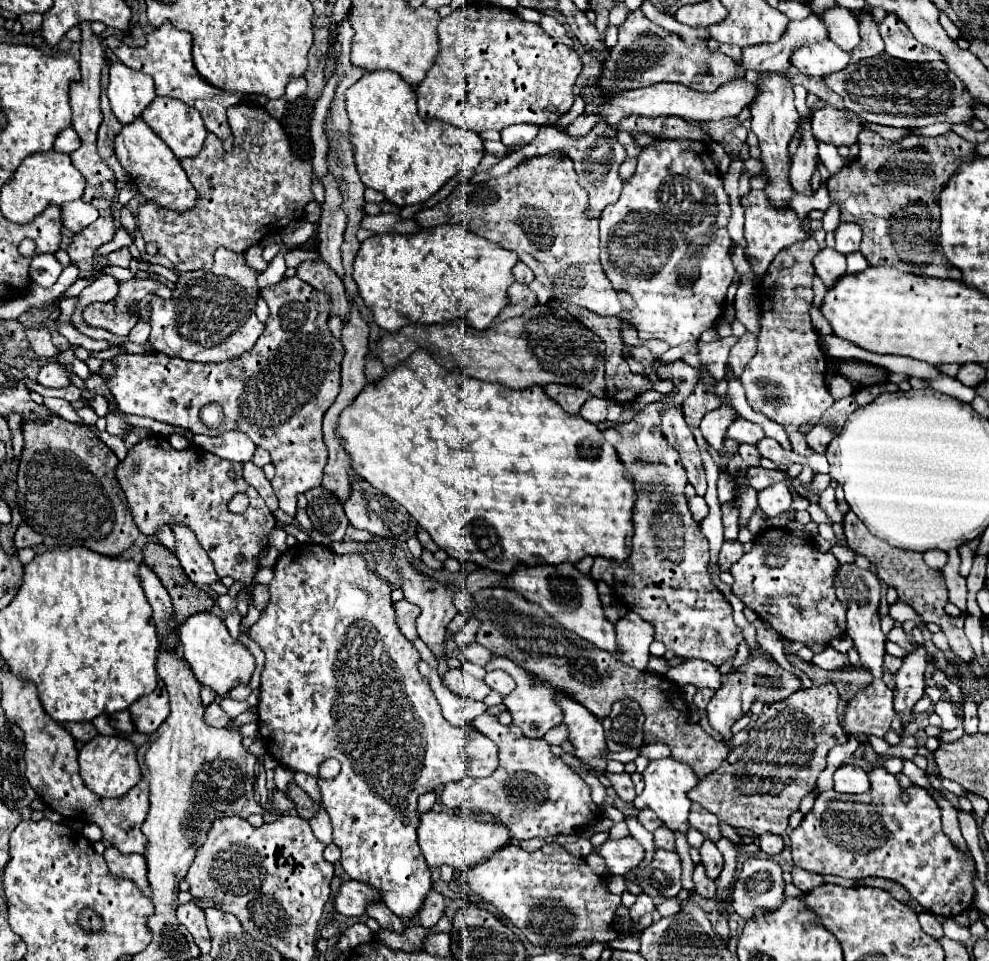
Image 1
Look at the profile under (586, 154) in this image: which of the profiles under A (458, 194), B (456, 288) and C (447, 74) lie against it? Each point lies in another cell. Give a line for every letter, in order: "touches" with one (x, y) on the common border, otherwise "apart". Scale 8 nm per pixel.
A: touches (582, 188)
B: apart
C: touches (546, 125)

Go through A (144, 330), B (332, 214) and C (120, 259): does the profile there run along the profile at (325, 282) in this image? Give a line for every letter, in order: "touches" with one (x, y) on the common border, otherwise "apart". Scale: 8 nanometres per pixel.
A: apart
B: touches (330, 267)
C: apart

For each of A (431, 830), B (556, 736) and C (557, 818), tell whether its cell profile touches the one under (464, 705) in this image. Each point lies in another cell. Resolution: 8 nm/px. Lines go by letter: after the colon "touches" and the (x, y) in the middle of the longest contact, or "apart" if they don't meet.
A: apart
B: apart
C: touches (478, 716)

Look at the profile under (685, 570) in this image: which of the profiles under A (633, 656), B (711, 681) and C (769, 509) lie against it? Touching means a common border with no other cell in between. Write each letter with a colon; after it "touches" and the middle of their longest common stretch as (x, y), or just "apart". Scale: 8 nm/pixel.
A: touches (644, 620)
B: touches (704, 660)
C: apart

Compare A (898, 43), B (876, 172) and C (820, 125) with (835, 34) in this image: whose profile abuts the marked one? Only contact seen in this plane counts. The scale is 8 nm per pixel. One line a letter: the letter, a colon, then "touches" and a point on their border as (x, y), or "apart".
A: apart
B: apart
C: apart

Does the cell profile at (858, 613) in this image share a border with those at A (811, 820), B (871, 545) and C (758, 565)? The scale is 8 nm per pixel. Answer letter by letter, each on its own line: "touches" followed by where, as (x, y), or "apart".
A: apart
B: touches (879, 579)
C: touches (838, 598)

